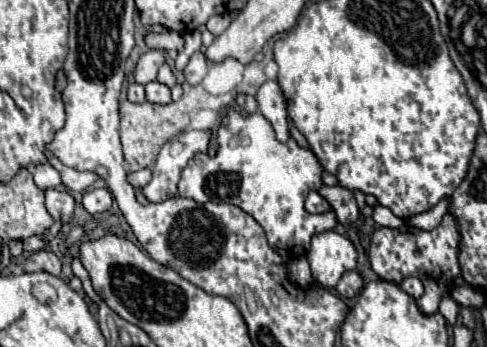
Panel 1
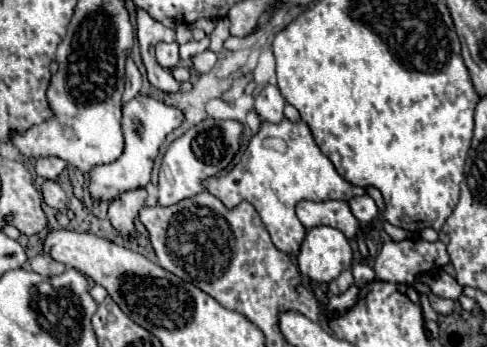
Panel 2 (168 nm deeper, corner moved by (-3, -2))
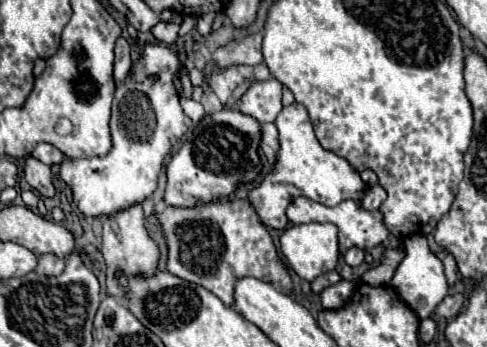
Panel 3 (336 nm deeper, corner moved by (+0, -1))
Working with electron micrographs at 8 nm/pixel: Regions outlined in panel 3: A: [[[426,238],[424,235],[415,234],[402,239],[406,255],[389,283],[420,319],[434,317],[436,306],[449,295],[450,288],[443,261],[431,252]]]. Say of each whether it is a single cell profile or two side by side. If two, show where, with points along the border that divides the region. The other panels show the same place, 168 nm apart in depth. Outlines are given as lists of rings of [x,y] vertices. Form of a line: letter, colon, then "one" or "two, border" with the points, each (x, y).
A: one

